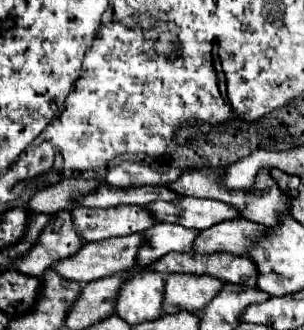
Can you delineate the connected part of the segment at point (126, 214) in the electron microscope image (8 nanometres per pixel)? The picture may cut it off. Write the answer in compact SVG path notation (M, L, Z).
M76 206L72 212L74 226L84 242L96 242L112 236L128 236L144 232L156 224L148 210L142 206L120 206L120 208L82 208Z

